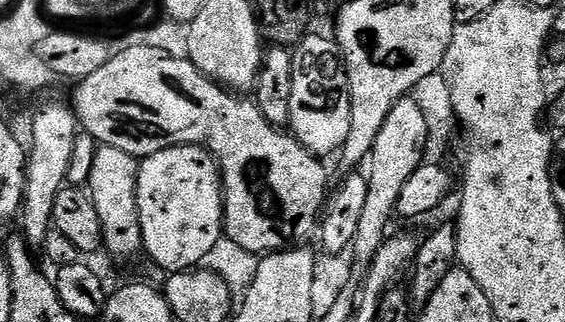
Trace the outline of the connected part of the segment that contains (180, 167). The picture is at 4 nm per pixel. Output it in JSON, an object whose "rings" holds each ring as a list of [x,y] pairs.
{"rings":[[[174,146],[168,150],[151,154],[139,162],[139,175],[137,176],[137,212],[139,213],[139,223],[141,224],[143,250],[161,269],[167,270],[166,273],[168,275],[183,271],[194,271],[196,267],[203,263],[205,256],[209,256],[213,244],[217,244],[217,240],[224,237],[223,203],[223,178],[219,174],[219,164],[215,161],[215,157],[201,146]]]}

